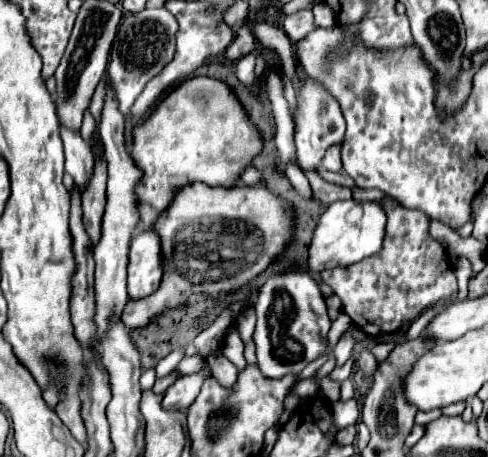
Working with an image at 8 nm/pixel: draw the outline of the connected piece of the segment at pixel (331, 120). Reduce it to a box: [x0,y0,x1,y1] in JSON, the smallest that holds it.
[294,78,344,172]

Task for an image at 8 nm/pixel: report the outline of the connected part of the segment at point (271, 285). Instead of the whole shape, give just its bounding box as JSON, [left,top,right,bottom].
[254,270,330,378]

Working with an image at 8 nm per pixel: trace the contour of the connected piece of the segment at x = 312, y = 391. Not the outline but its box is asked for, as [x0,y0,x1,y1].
[294,378,318,398]

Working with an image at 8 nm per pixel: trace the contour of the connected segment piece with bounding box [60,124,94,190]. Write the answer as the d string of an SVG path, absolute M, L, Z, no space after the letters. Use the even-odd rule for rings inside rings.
M60 126L60 136L64 142L64 154L66 154L66 172L72 174L74 182L84 190L92 168L94 168L94 154L90 150L90 144L80 136L80 130Z

